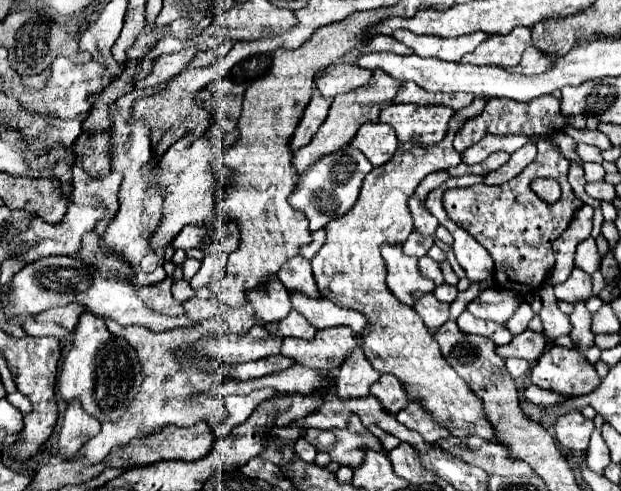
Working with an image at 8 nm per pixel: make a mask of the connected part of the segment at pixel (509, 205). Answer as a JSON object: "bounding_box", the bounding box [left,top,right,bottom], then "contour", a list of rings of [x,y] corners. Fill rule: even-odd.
{"bounding_box":[444,141,582,295],"contour":[[[538,141],[538,155],[536,159],[530,163],[530,167],[526,167],[518,179],[512,179],[510,183],[504,185],[470,185],[464,189],[448,189],[444,195],[444,209],[448,213],[448,217],[460,225],[462,229],[466,229],[488,253],[490,257],[496,261],[494,263],[494,283],[500,289],[508,289],[514,291],[518,295],[532,295],[538,291],[538,287],[542,287],[542,283],[546,283],[546,275],[550,275],[552,267],[554,267],[554,255],[552,255],[552,241],[558,239],[566,227],[570,225],[574,213],[582,207],[582,201],[572,193],[566,175],[568,175],[568,167],[570,161],[562,157],[562,153],[556,149],[556,145],[548,143],[548,141]],[[536,177],[552,177],[558,179],[560,187],[562,187],[562,197],[556,203],[544,203],[542,199],[538,199],[538,195],[530,189],[530,181]]]}

